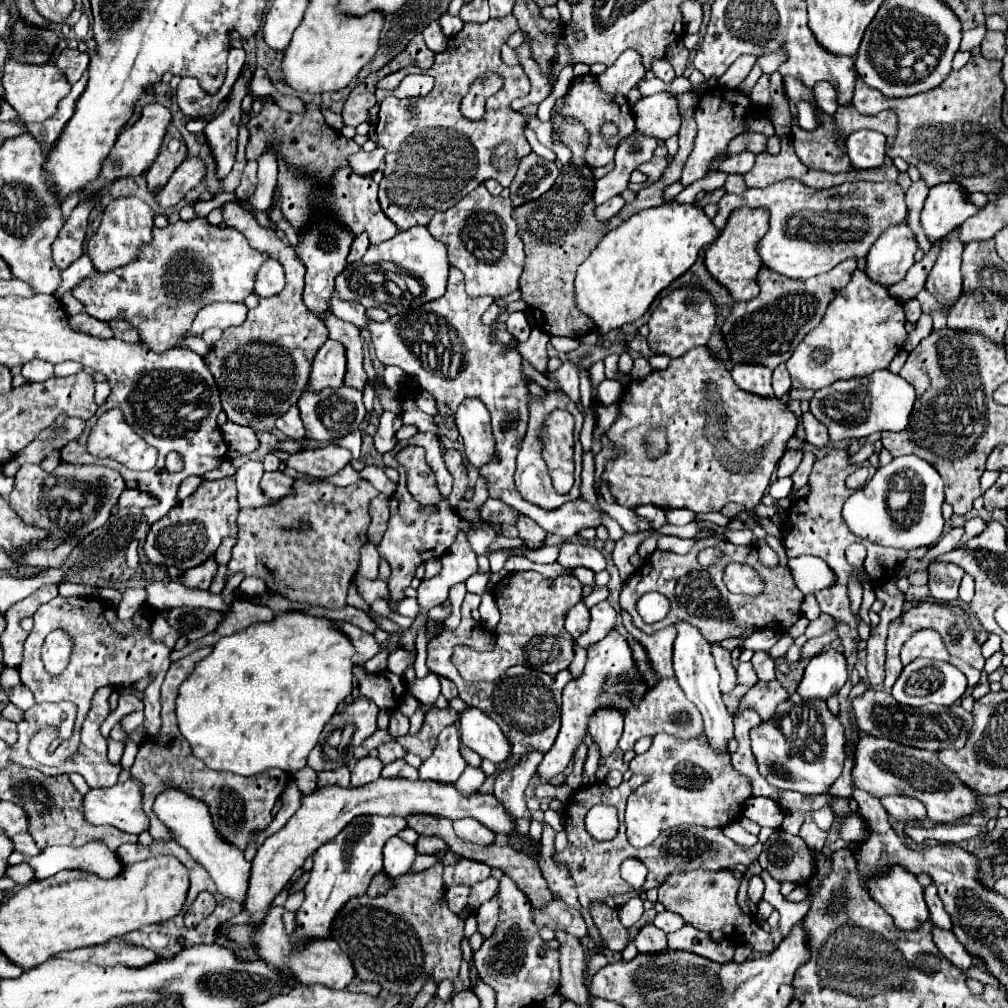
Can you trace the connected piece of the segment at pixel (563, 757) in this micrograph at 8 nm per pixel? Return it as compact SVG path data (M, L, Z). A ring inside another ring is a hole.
M616 629L610 631L596 645L588 647L588 663L586 663L582 677L570 681L564 687L562 729L558 733L554 747L544 755L544 761L538 767L538 775L544 779L552 779L566 769L566 765L572 761L574 749L582 743L582 737L588 731L588 719L590 719L592 711L596 711L596 707L604 707L604 703L616 703L616 707L628 709L628 707L632 707L632 703L640 703L646 689L648 687L640 679L638 669L634 665L632 651L630 651L628 643L624 641L624 637Z

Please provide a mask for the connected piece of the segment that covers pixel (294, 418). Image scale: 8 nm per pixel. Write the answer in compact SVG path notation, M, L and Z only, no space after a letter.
M292 407L292 411L288 411L286 415L282 415L276 421L276 429L280 433L284 433L286 437L290 437L290 439L304 439L304 425L302 425L298 407Z

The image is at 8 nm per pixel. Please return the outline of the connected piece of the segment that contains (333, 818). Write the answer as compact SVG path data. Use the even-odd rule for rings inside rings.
M376 779L374 783L368 783L364 787L356 789L342 789L342 787L324 787L318 789L314 795L304 795L302 797L302 807L296 811L294 817L272 837L264 841L264 845L258 849L254 861L252 861L252 871L250 871L250 881L248 881L248 891L244 899L244 911L250 913L250 925L256 929L266 913L270 911L270 905L274 897L288 885L290 877L304 865L304 861L324 843L334 839L354 817L358 815L414 815L414 813L430 813L430 815L440 815L448 819L464 819L472 817L492 829L494 833L506 833L514 835L514 821L508 819L504 809L498 805L494 795L482 795L474 793L470 797L462 797L454 785L442 785L442 783L422 783L420 779L408 781L408 779Z

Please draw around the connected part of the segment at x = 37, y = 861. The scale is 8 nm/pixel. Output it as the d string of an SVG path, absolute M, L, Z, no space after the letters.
M94 839L90 843L86 843L84 847L48 847L42 851L42 853L33 856L26 857L22 855L20 851L12 851L12 855L8 857L8 867L12 865L18 865L18 863L28 863L35 870L35 877L37 879L46 879L53 876L54 873L62 871L62 869L74 869L74 871L82 871L82 873L90 873L90 875L96 875L100 879L112 879L116 877L120 871L122 871L122 865L120 865L120 859L116 853L112 853L102 841Z

